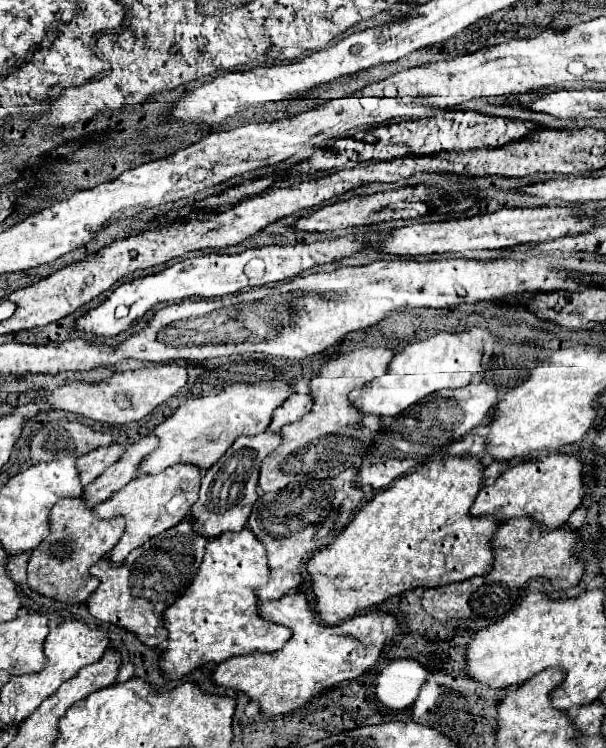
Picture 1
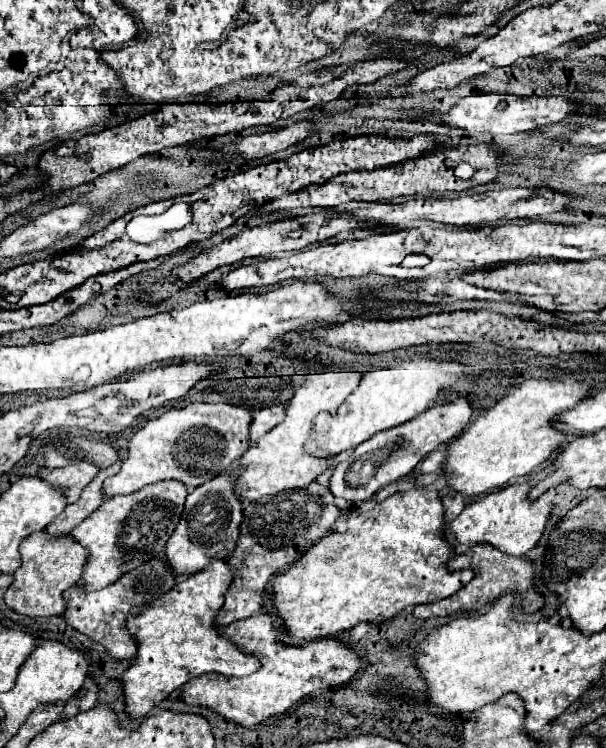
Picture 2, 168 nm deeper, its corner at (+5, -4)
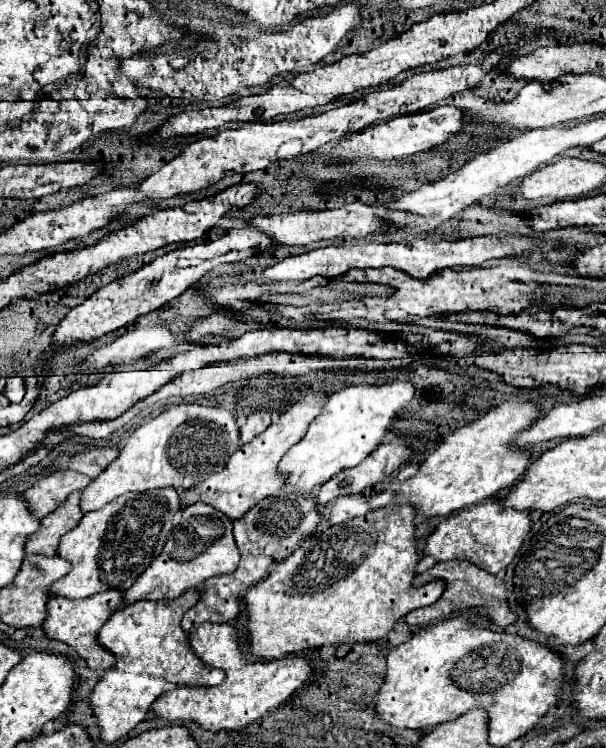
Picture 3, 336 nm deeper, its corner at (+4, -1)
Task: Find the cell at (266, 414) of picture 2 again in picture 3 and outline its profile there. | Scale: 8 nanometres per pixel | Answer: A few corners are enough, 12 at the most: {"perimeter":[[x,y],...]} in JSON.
{"perimeter":[[255,411],[239,429],[243,443],[265,431],[271,423],[267,411]]}

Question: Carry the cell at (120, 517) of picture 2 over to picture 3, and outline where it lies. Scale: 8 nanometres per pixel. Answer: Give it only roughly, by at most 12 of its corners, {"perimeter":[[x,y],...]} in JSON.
{"perimeter":[[173,487],[127,493],[59,541],[55,597],[129,589],[179,515]]}

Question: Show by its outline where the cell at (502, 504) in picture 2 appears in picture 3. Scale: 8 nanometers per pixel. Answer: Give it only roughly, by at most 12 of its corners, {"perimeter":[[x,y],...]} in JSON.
{"perimeter":[[489,499],[445,517],[423,555],[497,575],[515,559],[527,511]]}

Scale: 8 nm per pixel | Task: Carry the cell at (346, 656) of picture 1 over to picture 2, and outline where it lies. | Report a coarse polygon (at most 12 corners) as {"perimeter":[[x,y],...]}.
{"perimeter":[[264,612],[222,634],[256,654],[252,676],[198,676],[182,700],[240,726],[346,684],[362,660],[336,638],[280,642]]}

